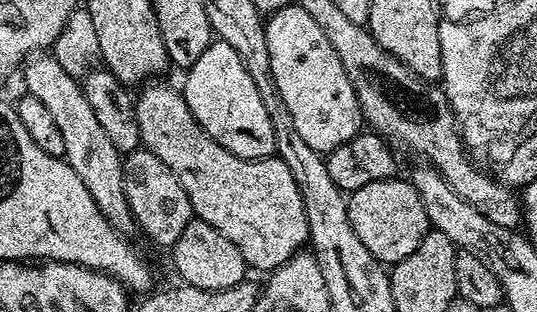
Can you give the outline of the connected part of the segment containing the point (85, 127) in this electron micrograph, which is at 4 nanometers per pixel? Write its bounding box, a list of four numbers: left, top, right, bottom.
[23,55,137,234]

